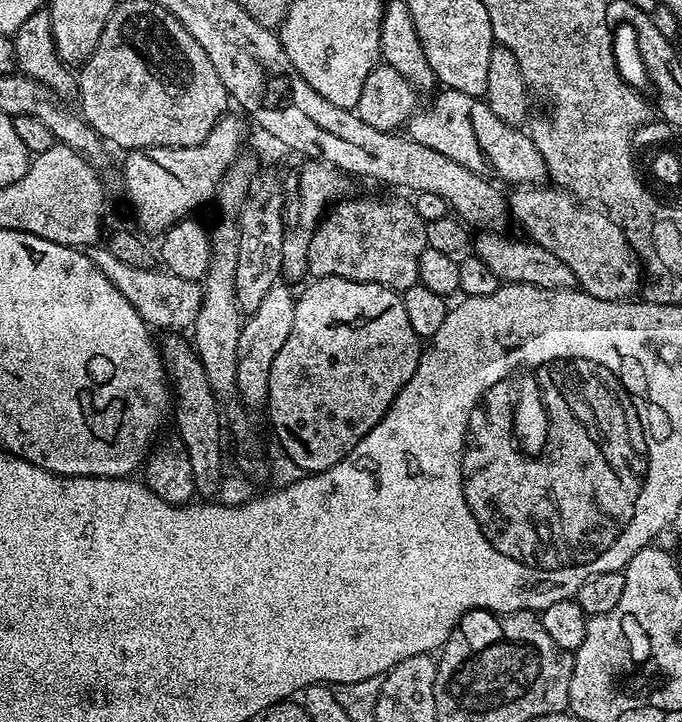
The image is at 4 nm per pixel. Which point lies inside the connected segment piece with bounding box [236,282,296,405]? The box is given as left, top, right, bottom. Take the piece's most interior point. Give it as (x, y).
(264, 332)

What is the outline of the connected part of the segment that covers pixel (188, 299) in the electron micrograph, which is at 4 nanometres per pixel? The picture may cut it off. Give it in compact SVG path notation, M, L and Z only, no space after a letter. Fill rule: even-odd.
M92 246L87 249L90 262L94 262L94 266L102 274L106 274L106 278L110 278L114 290L118 290L118 294L122 294L122 298L126 298L126 302L130 302L130 306L134 306L134 310L138 310L138 314L147 324L153 329L191 329L194 318L198 318L198 310L202 306L204 297L204 289L197 281L178 278L178 274L161 270L156 266L151 268L130 266L126 262L114 258L114 254L110 254L107 246L96 247Z

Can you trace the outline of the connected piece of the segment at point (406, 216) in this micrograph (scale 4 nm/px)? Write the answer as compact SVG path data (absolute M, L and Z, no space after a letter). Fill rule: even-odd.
M354 196L333 203L314 230L310 238L308 276L333 276L367 284L381 284L403 294L410 286L418 283L418 258L422 250L428 247L425 222L418 218L414 206L407 199L379 200L376 196Z

